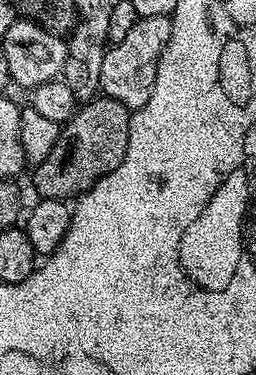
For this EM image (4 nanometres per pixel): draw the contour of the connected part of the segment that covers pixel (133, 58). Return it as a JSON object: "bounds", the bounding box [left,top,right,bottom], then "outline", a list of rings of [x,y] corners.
{"bounds":[100,16,172,110],"outline":[[[145,16],[137,19],[134,30],[122,38],[122,42],[112,44],[102,58],[100,92],[122,102],[130,110],[146,106],[150,94],[154,94],[154,78],[158,74],[158,62],[162,50],[170,42],[172,21],[167,16]]]}

